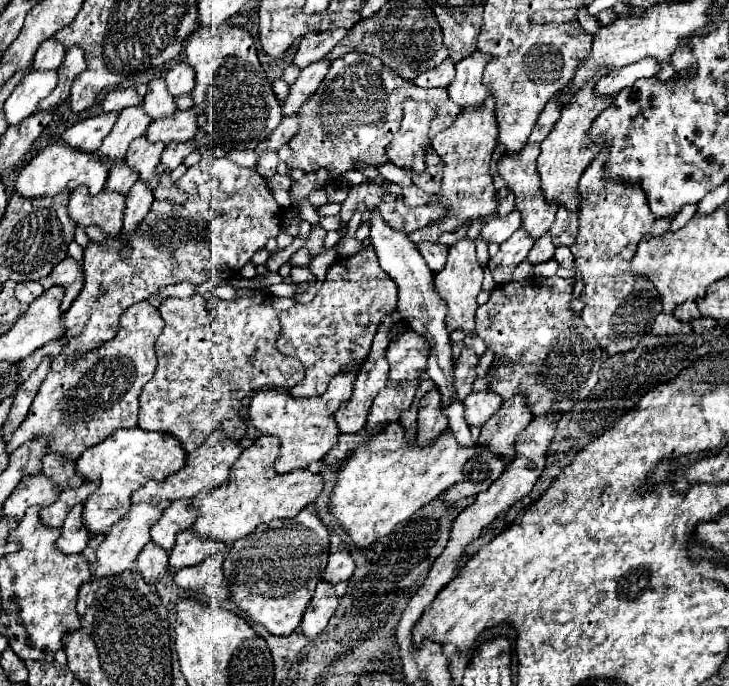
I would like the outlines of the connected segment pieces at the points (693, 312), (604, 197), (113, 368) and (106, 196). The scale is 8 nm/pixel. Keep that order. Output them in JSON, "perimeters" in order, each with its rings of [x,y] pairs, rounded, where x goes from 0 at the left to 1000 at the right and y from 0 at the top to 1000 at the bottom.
{"perimeters":[[[[937,440],[934,446],[929,446],[929,452],[923,452],[923,458],[937,466],[937,469],[945,469],[948,464],[956,464],[959,461],[959,452],[956,452],[956,443],[953,440]]],[[[835,213],[816,227],[794,262],[794,327],[797,335],[783,359],[789,391],[802,408],[797,437],[805,443],[797,455],[800,469],[816,484],[830,516],[852,516],[868,510],[874,499],[893,481],[901,458],[907,458],[907,431],[888,405],[863,399],[863,376],[874,367],[882,341],[912,341],[923,318],[901,318],[888,297],[879,271],[830,257],[830,233]]],[[[191,440],[166,461],[166,475],[155,496],[108,516],[100,528],[89,528],[86,519],[78,519],[34,615],[10,644],[10,659],[15,662],[48,636],[67,636],[67,641],[73,641],[67,644],[67,659],[81,659],[89,662],[89,668],[106,671],[119,653],[141,644],[158,627],[185,624],[191,574],[213,545],[213,496],[221,484],[224,466],[215,449],[204,440]]],[[[117,271],[97,280],[95,315],[108,332],[133,327],[144,344],[160,344],[166,338],[166,312],[171,306],[171,286],[155,277],[139,277],[125,286]]]]}

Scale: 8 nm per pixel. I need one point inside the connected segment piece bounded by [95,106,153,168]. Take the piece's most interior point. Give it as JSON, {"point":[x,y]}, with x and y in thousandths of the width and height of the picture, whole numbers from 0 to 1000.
{"point":[181,179]}

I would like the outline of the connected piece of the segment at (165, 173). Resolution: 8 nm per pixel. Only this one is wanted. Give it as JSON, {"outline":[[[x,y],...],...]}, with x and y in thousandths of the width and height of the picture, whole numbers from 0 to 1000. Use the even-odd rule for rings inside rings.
{"outline":[[[224,239],[215,242],[218,254],[221,254],[221,265],[218,271],[210,277],[213,292],[235,292],[235,294],[254,294],[254,280],[248,280],[243,274],[243,265],[235,262],[235,248],[226,245]]]}

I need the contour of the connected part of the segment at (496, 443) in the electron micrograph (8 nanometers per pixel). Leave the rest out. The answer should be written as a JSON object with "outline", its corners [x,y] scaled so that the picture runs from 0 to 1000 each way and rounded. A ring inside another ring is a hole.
{"outline":[[[706,574],[693,583],[687,598],[671,609],[657,633],[657,644],[665,644],[668,656],[687,662],[693,671],[704,662],[709,636],[731,612],[731,601],[720,589],[720,574]]]}

